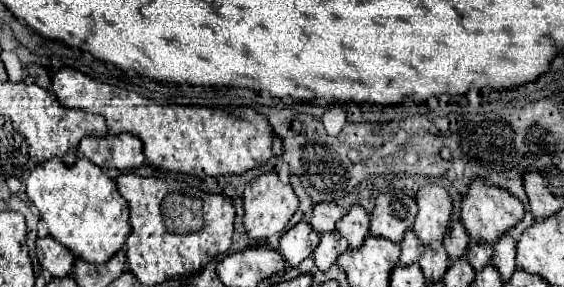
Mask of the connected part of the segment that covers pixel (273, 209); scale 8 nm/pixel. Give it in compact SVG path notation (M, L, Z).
M267 173L267 175L259 175L257 179L253 179L249 183L249 187L245 187L243 191L243 207L245 207L245 217L243 217L243 225L245 225L245 233L249 239L263 243L265 239L269 239L275 233L283 233L285 225L289 223L289 219L295 215L297 211L297 197L293 193L293 187L289 183L283 183L275 173Z

